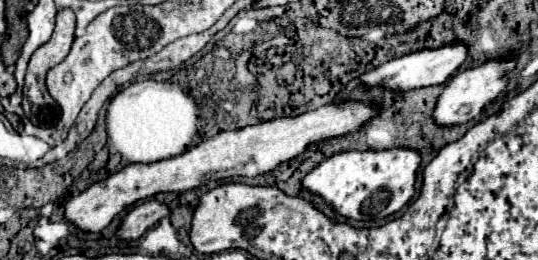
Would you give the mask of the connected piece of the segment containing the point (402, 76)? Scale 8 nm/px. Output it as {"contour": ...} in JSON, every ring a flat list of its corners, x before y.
{"contour":[[455,40,449,44,443,44,439,48,423,48,417,52,411,52,407,56,395,58,367,74,363,74,359,80,365,86,375,86,381,84,387,90,411,90,411,88,423,88,423,86,433,86,433,84,443,84,447,82,449,76,453,76,457,72,457,68,465,62,469,54,469,46,463,40]]}

